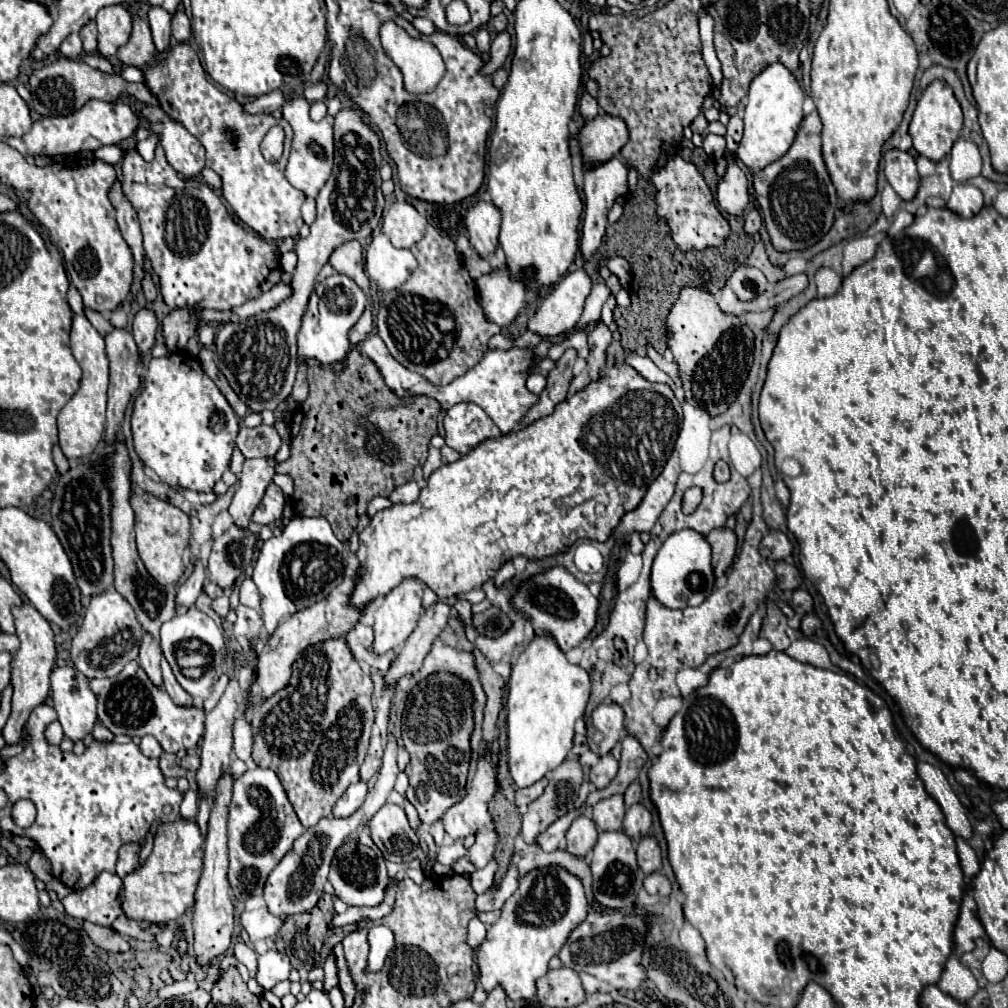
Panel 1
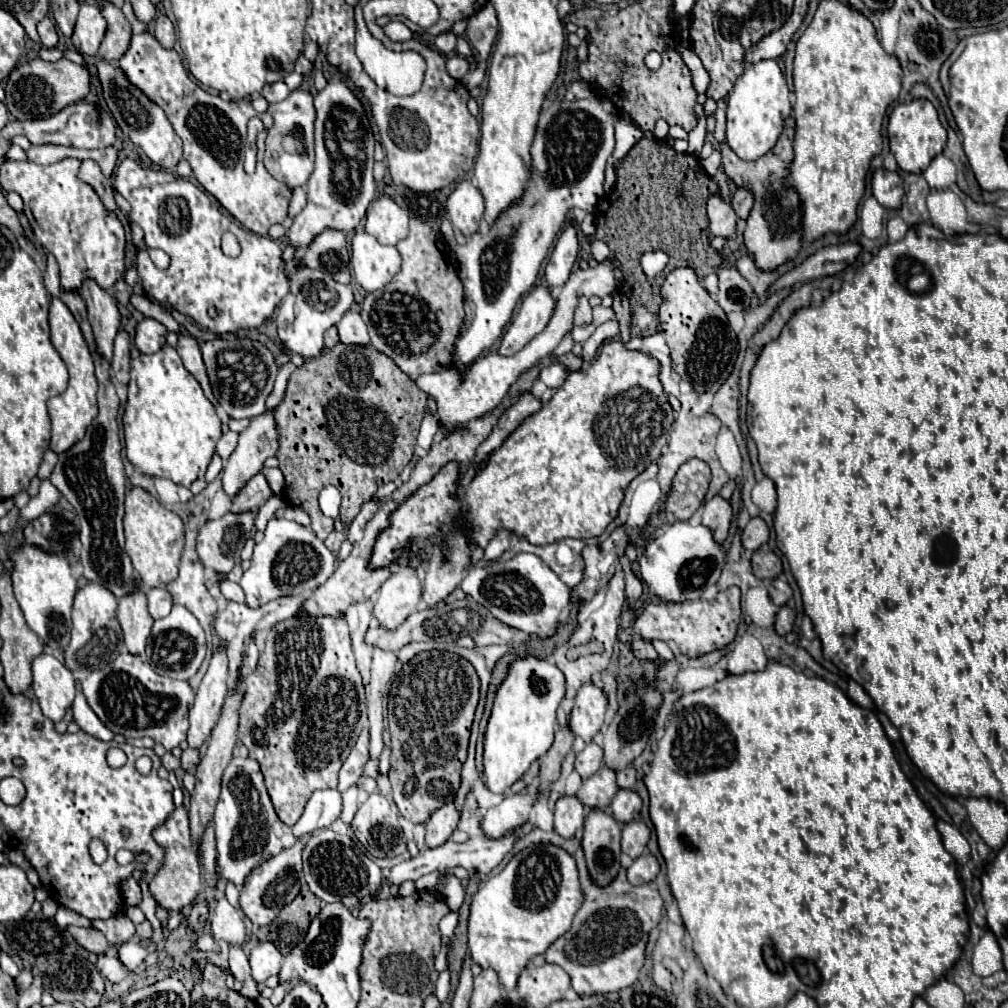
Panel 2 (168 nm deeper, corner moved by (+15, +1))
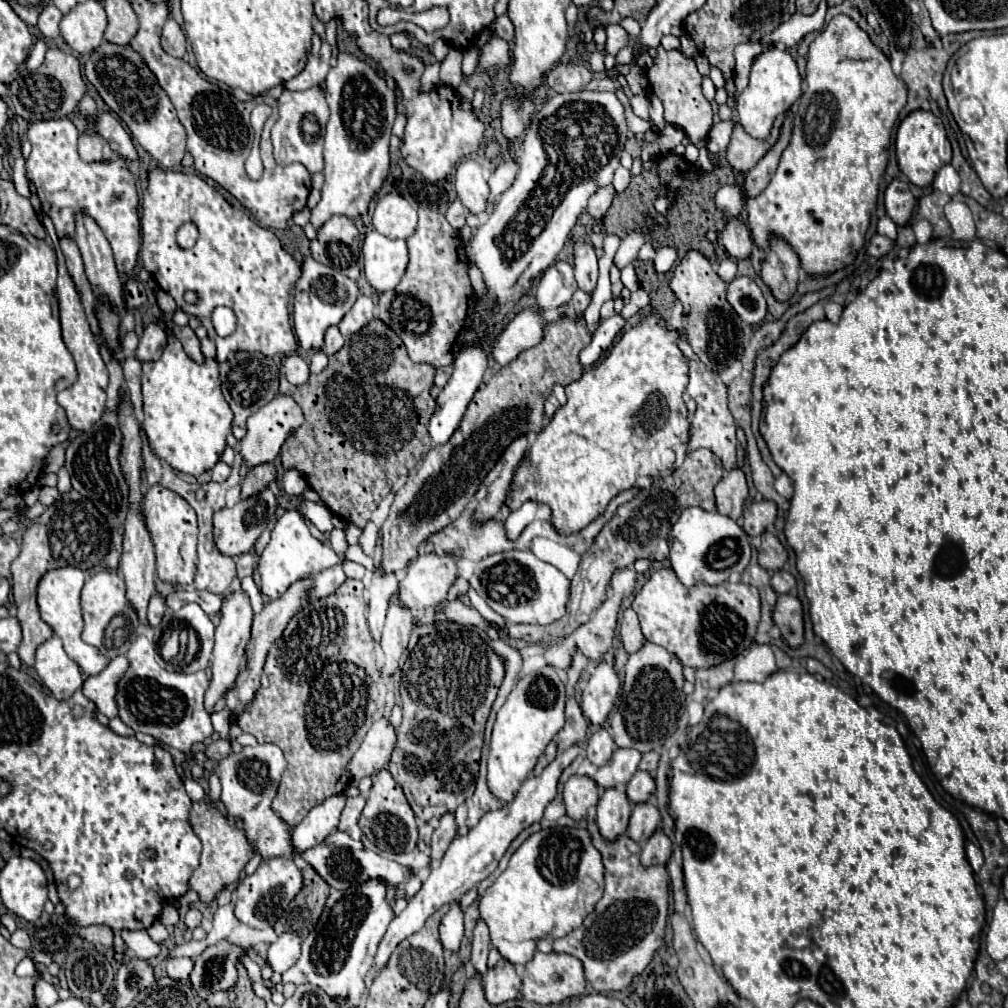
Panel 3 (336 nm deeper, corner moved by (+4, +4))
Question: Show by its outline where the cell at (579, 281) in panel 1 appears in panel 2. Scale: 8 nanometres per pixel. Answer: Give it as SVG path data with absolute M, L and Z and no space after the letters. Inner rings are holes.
M545 286L533 288L523 298L517 316L509 322L499 346L499 354L513 356L529 340L533 340L539 332L543 332L549 322L549 314L553 314L553 306L555 306L555 300L549 294L549 290L545 290Z

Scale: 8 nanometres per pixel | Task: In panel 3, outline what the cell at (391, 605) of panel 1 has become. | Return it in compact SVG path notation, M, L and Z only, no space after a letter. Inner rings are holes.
M424 553L424 555L420 555L410 565L406 577L398 585L400 605L408 607L408 609L436 607L438 603L442 603L446 599L446 593L448 593L450 585L454 583L454 577L456 577L456 557L454 555L444 555L444 557L438 557L436 553Z

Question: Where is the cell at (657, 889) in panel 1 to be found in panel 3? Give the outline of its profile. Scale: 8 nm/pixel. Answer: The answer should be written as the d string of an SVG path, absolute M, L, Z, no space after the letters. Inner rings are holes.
M658 829L646 843L642 849L642 863L644 867L652 867L652 865L666 865L668 859L672 855L672 843L670 839L662 833L662 829Z

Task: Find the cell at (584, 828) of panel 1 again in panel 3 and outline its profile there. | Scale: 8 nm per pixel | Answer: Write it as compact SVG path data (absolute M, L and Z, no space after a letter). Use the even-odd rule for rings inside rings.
M572 775L564 785L566 815L574 821L582 821L586 811L598 803L598 787L590 777Z

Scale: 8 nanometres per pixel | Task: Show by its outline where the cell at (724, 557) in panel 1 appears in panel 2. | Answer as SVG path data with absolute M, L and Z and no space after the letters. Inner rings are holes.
M719 494L703 504L703 520L701 520L701 524L709 526L713 530L717 542L723 542L727 538L731 518L733 518L731 502L721 498Z

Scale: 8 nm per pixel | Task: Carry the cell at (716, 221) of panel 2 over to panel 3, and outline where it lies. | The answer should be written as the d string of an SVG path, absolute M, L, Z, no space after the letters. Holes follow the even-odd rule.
M738 217L728 219L722 233L720 233L720 239L722 239L722 245L726 247L730 257L736 257L736 259L750 257L752 237L750 237L748 225L742 219L738 219Z

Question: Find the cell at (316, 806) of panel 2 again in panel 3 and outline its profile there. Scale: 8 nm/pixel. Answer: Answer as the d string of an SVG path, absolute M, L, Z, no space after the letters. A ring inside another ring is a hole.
M332 795L324 803L316 805L298 827L292 831L292 841L296 851L306 851L310 847L316 847L322 843L332 831L336 831L340 823L340 815L346 805L346 795Z

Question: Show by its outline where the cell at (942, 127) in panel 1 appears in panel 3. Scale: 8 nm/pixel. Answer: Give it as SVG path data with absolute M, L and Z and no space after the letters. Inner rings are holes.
M916 109L910 115L906 115L896 133L896 155L898 155L898 165L902 173L914 185L918 187L930 185L936 171L942 167L942 163L946 165L952 159L952 147L940 117L936 117L932 111L922 111L922 109Z

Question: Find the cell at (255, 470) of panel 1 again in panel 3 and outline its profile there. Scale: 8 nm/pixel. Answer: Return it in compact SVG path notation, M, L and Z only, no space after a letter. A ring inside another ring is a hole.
M276 395L268 405L258 409L254 415L248 417L248 433L244 439L240 439L240 455L244 459L244 467L252 469L260 463L272 463L278 455L286 439L302 425L302 409L296 405L296 401L288 395Z

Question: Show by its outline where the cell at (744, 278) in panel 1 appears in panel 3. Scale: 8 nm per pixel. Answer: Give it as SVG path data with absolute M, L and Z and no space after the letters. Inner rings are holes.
M736 277L728 283L728 303L750 325L760 325L766 319L766 299L750 277Z

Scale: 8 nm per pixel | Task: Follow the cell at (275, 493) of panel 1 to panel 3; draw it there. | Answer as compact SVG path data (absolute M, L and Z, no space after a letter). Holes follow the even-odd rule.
M264 463L264 465L250 469L246 479L242 481L242 499L248 499L248 497L268 489L276 481L276 477L278 477L278 471L272 463Z

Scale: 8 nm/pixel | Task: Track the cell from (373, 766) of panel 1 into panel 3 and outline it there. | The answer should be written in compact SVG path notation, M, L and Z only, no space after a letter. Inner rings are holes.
M384 717L376 719L368 735L364 737L360 749L354 753L354 757L348 763L350 783L358 787L358 783L364 777L372 777L376 775L376 771L386 769L388 759L392 757L394 745L396 745L394 727Z

